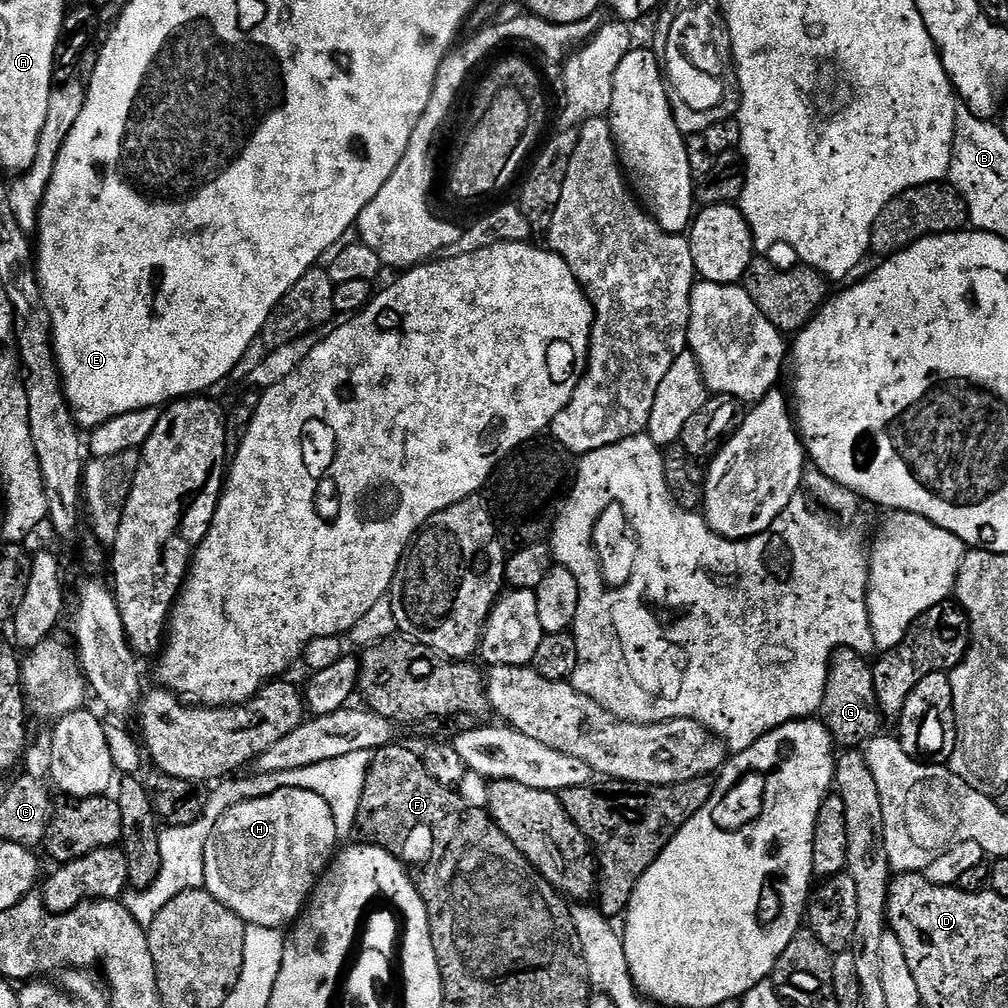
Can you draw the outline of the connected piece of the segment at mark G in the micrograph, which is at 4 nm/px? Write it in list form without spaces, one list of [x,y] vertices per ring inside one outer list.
[[[837,650],[832,653],[826,690],[820,703],[819,715],[823,724],[828,727],[833,741],[844,750],[856,750],[867,745],[868,741],[881,731],[882,705],[876,697],[873,665],[867,664],[863,658],[865,659],[856,650]]]

